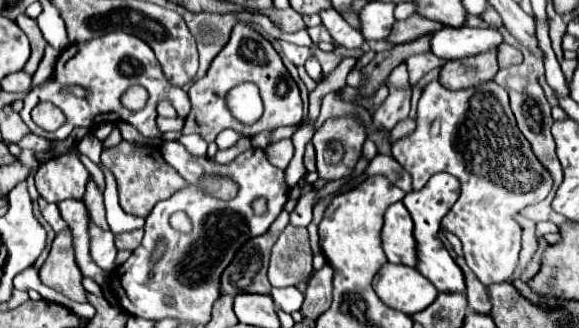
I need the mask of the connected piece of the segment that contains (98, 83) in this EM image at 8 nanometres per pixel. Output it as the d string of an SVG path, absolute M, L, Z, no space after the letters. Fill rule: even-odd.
M112 31L106 33L102 37L96 37L92 41L86 43L74 43L70 45L60 57L58 63L54 67L54 75L50 81L44 81L42 85L38 85L36 89L32 89L26 99L24 99L24 123L28 125L28 129L34 135L46 137L46 139L66 139L72 131L72 127L94 127L98 123L104 121L126 121L130 125L134 125L138 129L140 135L150 137L150 139L160 139L162 133L156 127L156 103L160 100L169 100L178 117L186 117L190 113L190 99L182 88L174 87L169 81L164 79L162 69L158 59L154 57L154 51L138 37L124 33L124 31ZM72 85L80 85L86 89L86 97L84 99L76 99L70 93L64 93L64 87L72 87ZM130 85L142 85L148 91L148 103L144 109L140 111L130 111L124 109L120 103L120 95L130 87ZM40 101L50 101L54 103L58 109L62 109L66 123L56 129L54 133L46 133L44 129L38 129L38 125L34 125L34 121L30 119L30 111L40 103Z

